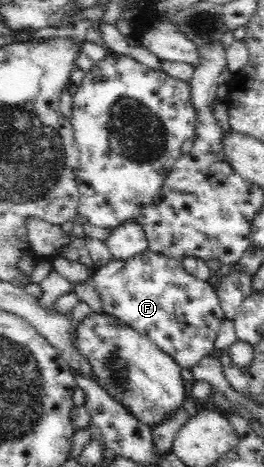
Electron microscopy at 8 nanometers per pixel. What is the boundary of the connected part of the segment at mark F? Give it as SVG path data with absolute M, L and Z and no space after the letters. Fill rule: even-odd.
M150 250L140 251L126 259L112 258L106 265L95 270L92 284L101 297L104 314L115 317L136 333L148 337L158 349L174 358L180 367L194 367L215 350L218 331L225 320L215 286L190 275L179 260Z

